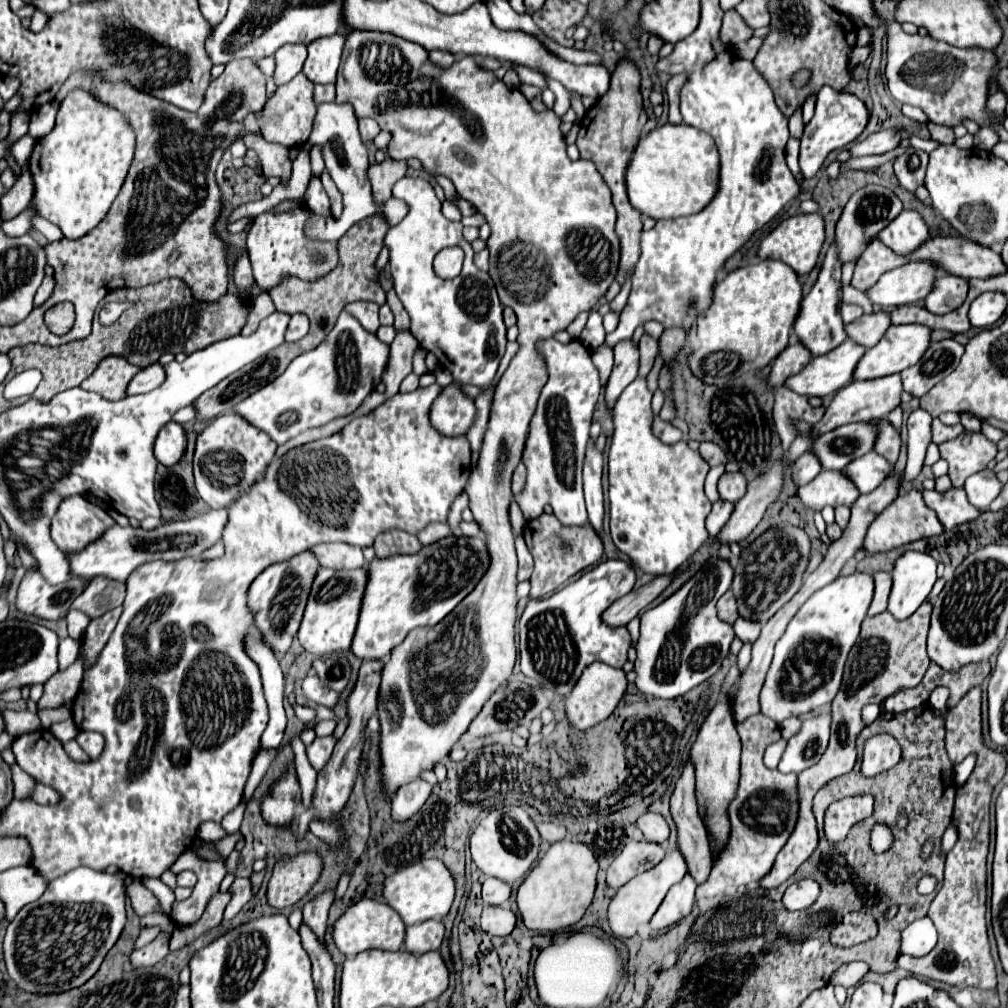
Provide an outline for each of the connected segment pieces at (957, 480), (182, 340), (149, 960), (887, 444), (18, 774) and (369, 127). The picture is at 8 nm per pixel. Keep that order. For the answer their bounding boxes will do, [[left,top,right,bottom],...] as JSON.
[[941,432,997,488],[7,278,251,402],[131,934,171,966],[875,420,901,464],[11,764,37,798],[359,118,379,142]]

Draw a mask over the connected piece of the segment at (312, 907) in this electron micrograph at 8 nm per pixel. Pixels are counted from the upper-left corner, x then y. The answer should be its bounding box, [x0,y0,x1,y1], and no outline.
[303,890,335,942]

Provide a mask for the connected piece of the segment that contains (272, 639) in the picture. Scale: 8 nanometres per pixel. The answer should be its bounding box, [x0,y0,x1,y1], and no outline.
[247,552,319,658]

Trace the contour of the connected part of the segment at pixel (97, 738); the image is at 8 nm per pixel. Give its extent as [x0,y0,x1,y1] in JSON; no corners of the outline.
[75,732,103,760]

